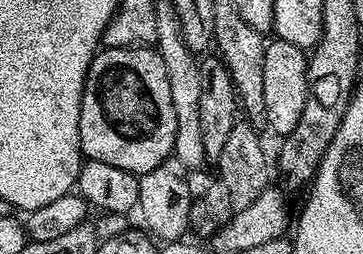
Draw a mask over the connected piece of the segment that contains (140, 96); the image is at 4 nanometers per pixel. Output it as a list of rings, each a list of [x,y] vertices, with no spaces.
[[[152,48],[101,49],[93,58],[84,82],[78,120],[81,155],[87,161],[102,160],[102,164],[114,164],[114,168],[126,168],[126,172],[139,176],[158,168],[158,164],[170,157],[175,131],[176,113],[174,99],[170,96],[170,76],[166,76],[166,64],[159,52]]]

